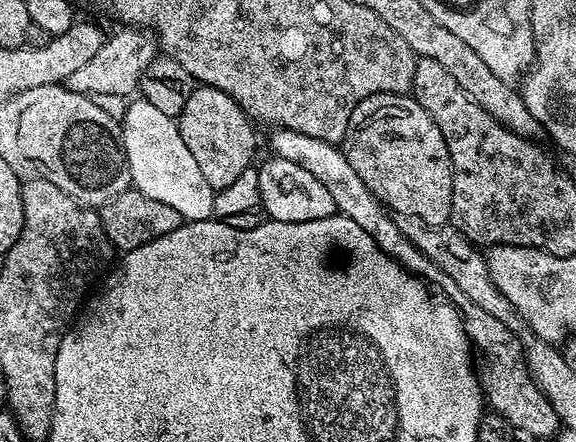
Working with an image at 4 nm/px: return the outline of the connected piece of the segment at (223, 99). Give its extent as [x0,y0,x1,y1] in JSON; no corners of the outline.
[177,86,255,190]

